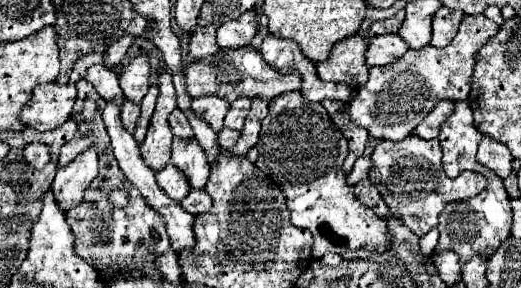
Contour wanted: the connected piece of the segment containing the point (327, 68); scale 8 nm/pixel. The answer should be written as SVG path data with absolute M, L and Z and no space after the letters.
M358 35L338 41L332 47L330 57L316 65L318 77L324 81L348 83L356 89L362 87L368 79L368 65L364 59L366 47L366 41Z

